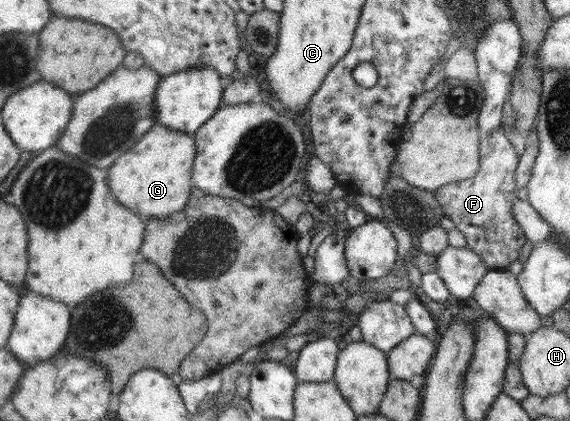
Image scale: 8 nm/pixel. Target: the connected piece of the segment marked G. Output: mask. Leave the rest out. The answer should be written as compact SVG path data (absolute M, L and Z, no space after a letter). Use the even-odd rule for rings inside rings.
M154 124L152 128L148 129L144 136L139 139L139 141L130 149L128 149L126 152L123 152L116 160L109 166L107 169L108 176L107 181L108 184L110 184L110 189L112 189L112 193L114 193L114 197L116 197L116 200L125 206L128 210L131 210L134 214L137 214L142 219L147 220L150 219L152 216L154 218L167 218L171 214L174 213L182 213L183 208L190 202L190 194L193 190L193 183L191 182L191 176L192 176L192 167L194 164L194 159L196 156L196 145L194 142L194 137L192 134L188 134L187 132L179 132L178 130L170 130L166 129L166 127L160 125L160 124Z

